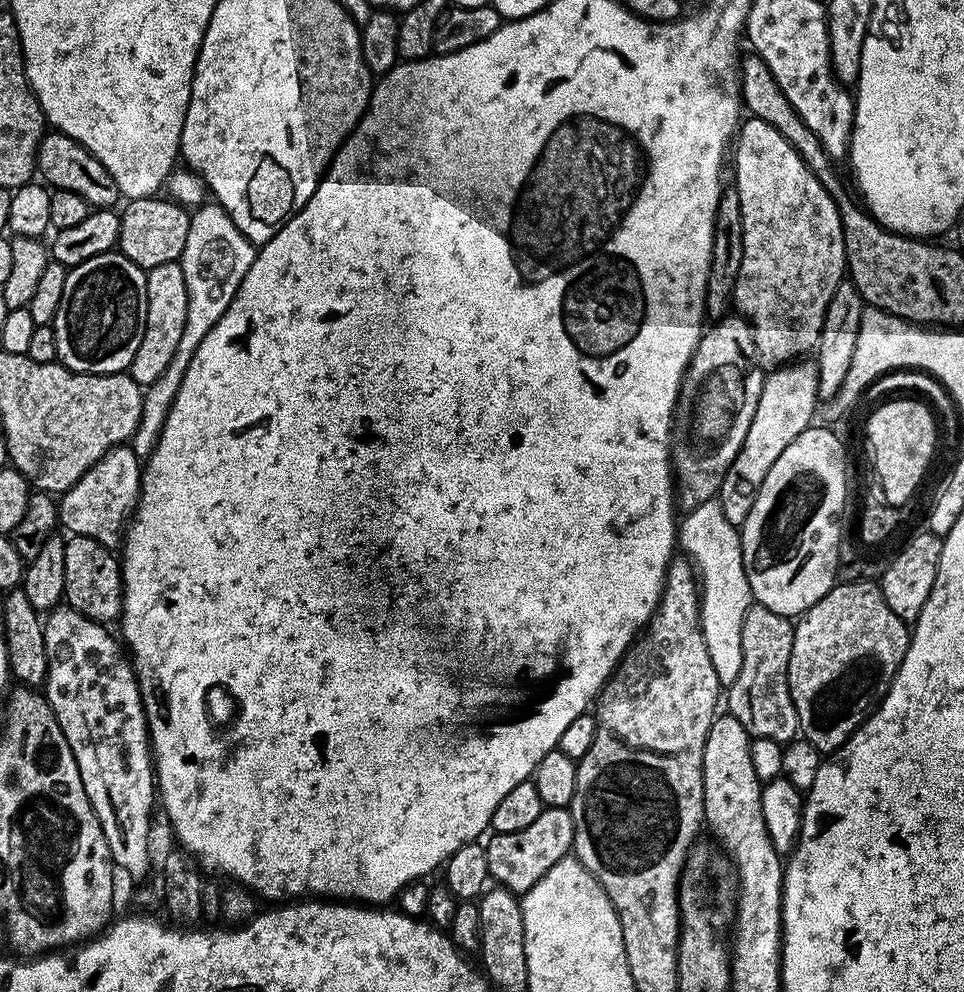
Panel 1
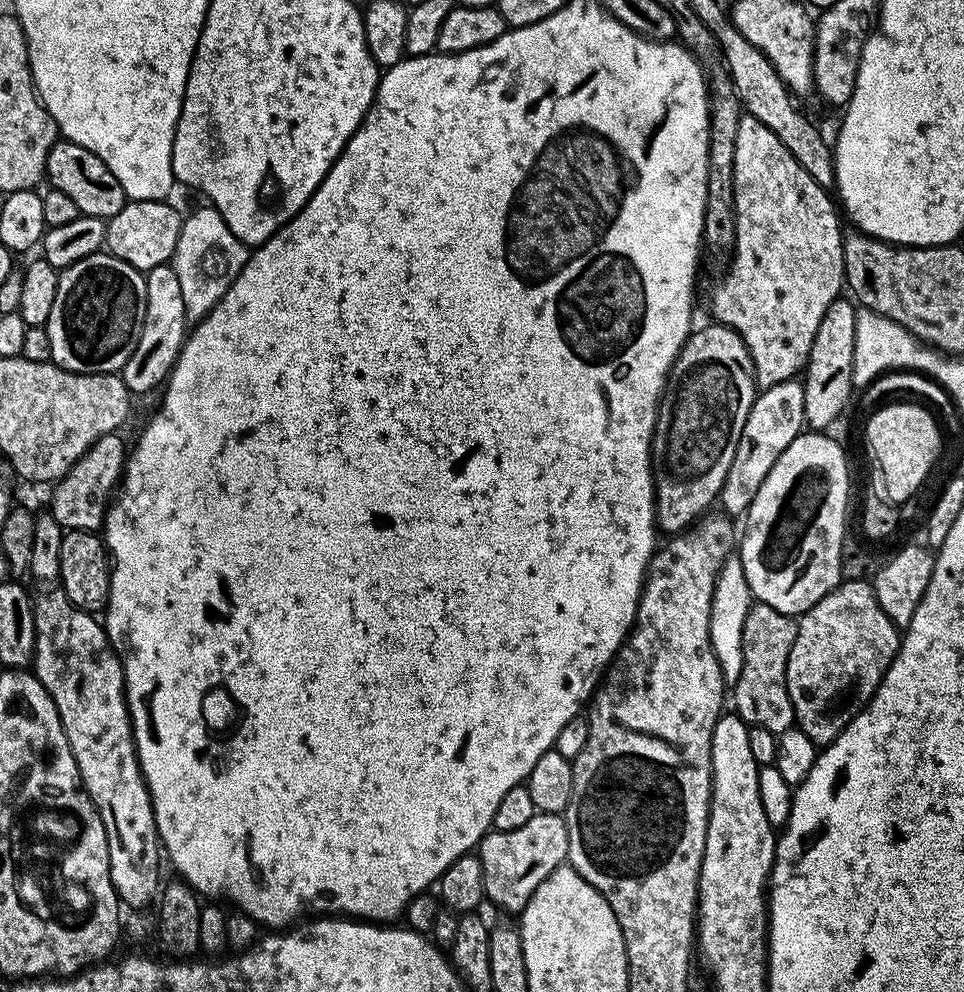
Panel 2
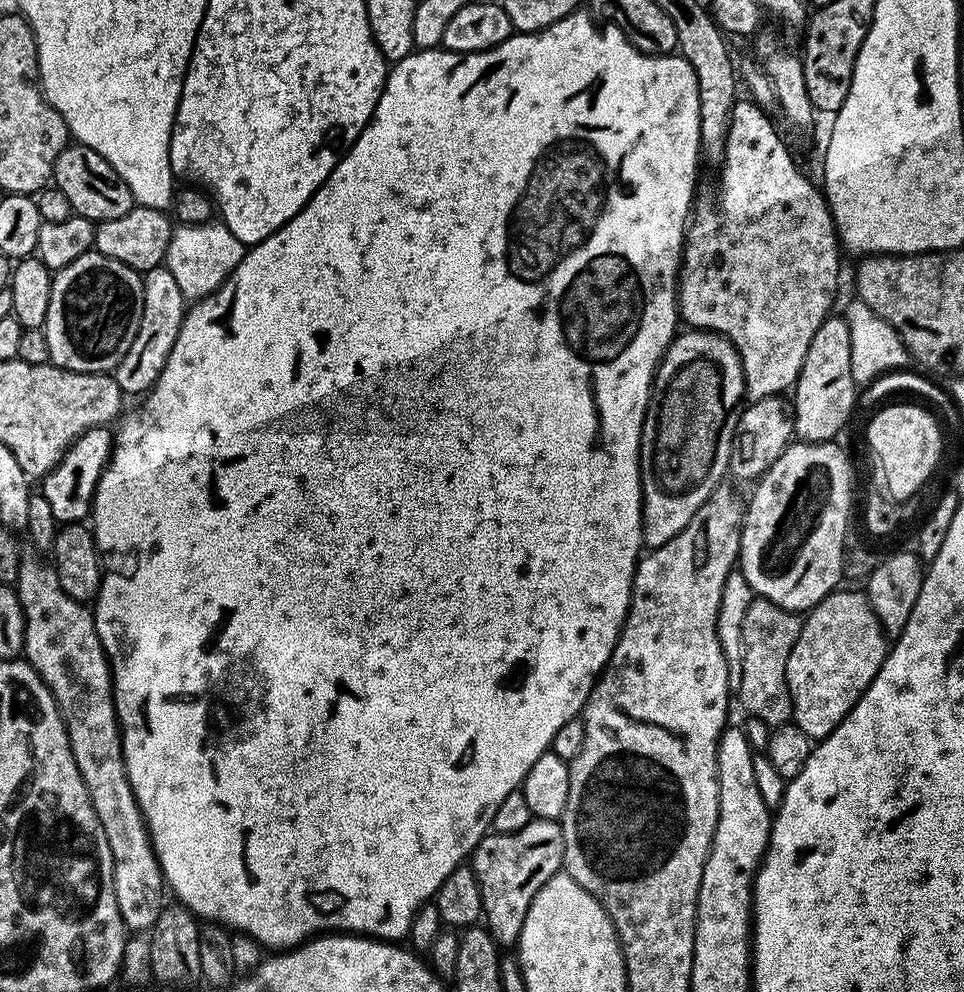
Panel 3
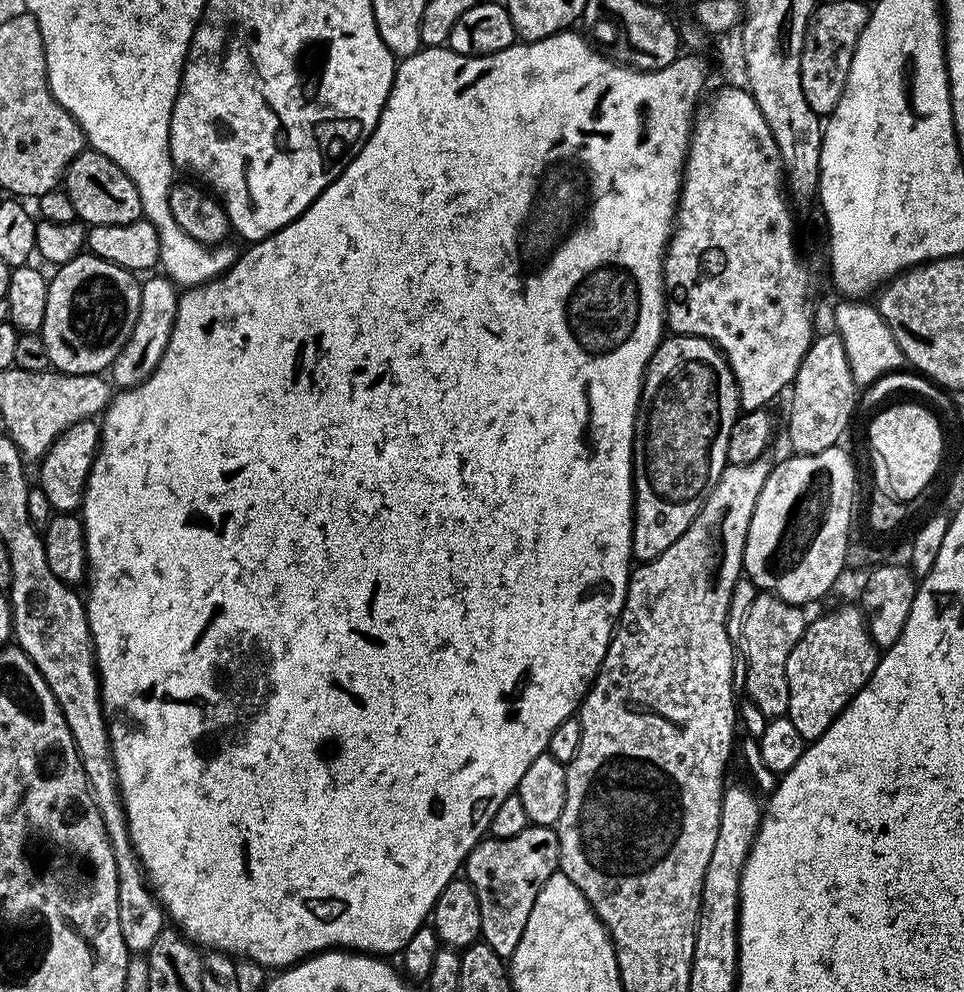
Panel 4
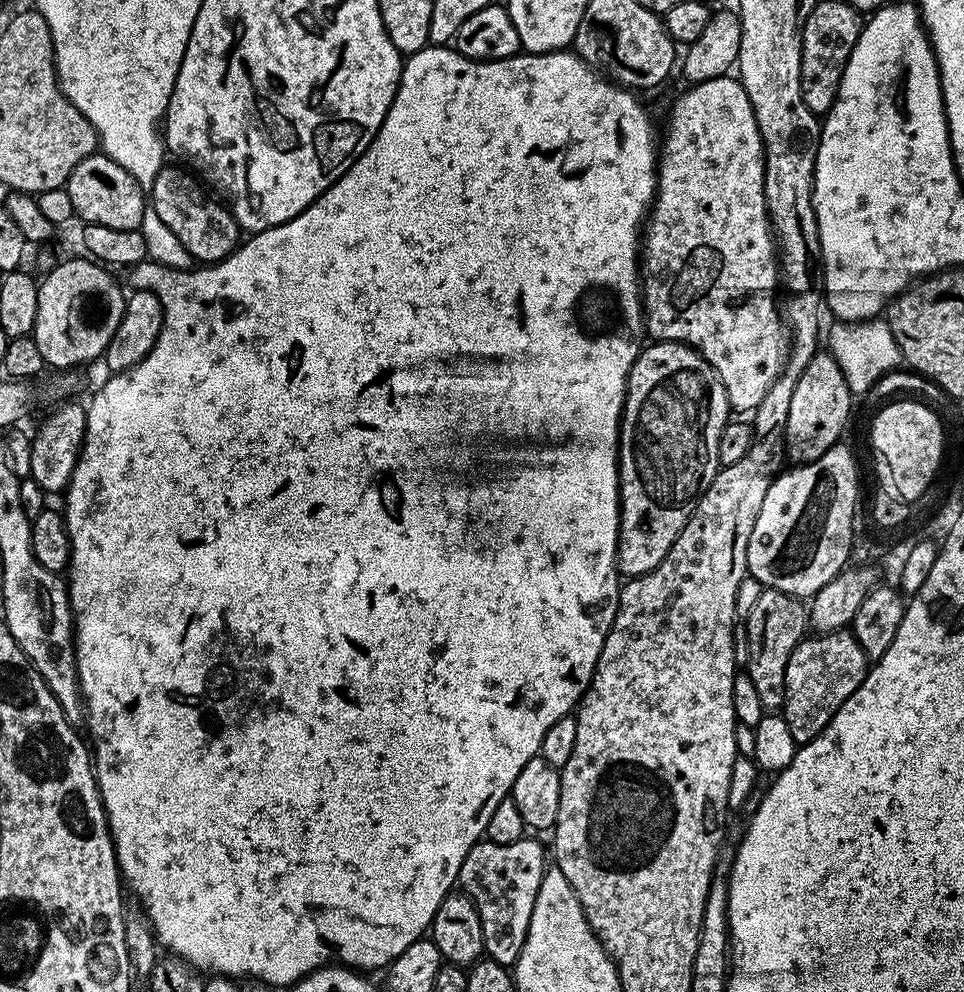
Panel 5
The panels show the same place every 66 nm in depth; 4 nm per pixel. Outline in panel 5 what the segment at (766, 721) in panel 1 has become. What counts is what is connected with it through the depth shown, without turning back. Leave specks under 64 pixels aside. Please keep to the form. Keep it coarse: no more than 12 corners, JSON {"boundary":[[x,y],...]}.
{"boundary":[[764,588],[743,624],[746,675],[766,710],[783,709],[786,662],[809,605]]}

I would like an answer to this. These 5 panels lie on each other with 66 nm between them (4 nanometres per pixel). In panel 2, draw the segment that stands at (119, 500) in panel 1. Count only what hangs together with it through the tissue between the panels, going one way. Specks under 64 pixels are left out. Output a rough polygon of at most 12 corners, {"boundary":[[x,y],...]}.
{"boundary":[[98,438],[55,481],[50,511],[69,532],[103,529],[129,449]]}

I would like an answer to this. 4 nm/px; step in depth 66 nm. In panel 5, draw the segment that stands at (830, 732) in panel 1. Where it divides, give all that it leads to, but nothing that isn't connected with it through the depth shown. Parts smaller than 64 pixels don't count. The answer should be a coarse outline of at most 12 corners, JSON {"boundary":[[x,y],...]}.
{"boundary":[[851,631],[809,635],[786,662],[782,715],[809,744],[870,662]]}

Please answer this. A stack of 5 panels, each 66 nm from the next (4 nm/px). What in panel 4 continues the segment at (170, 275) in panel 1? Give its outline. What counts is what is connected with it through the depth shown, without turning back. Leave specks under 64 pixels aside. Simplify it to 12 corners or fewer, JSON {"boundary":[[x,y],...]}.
{"boundary":[[141,283],[138,320],[110,369],[123,390],[158,366],[174,326],[177,285]]}

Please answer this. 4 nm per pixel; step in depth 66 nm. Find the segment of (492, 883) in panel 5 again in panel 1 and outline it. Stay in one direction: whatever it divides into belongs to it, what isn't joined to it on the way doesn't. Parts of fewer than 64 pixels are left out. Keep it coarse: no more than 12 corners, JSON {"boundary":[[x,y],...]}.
{"boundary":[[544,807],[484,849],[489,877],[523,894],[572,852],[568,808]]}

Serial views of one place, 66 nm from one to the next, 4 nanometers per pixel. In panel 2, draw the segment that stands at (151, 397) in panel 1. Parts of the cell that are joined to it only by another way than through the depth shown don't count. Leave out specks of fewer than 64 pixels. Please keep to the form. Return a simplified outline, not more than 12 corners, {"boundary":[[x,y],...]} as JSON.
{"boundary":[[205,206],[181,221],[170,263],[184,318],[208,316],[247,245]]}

